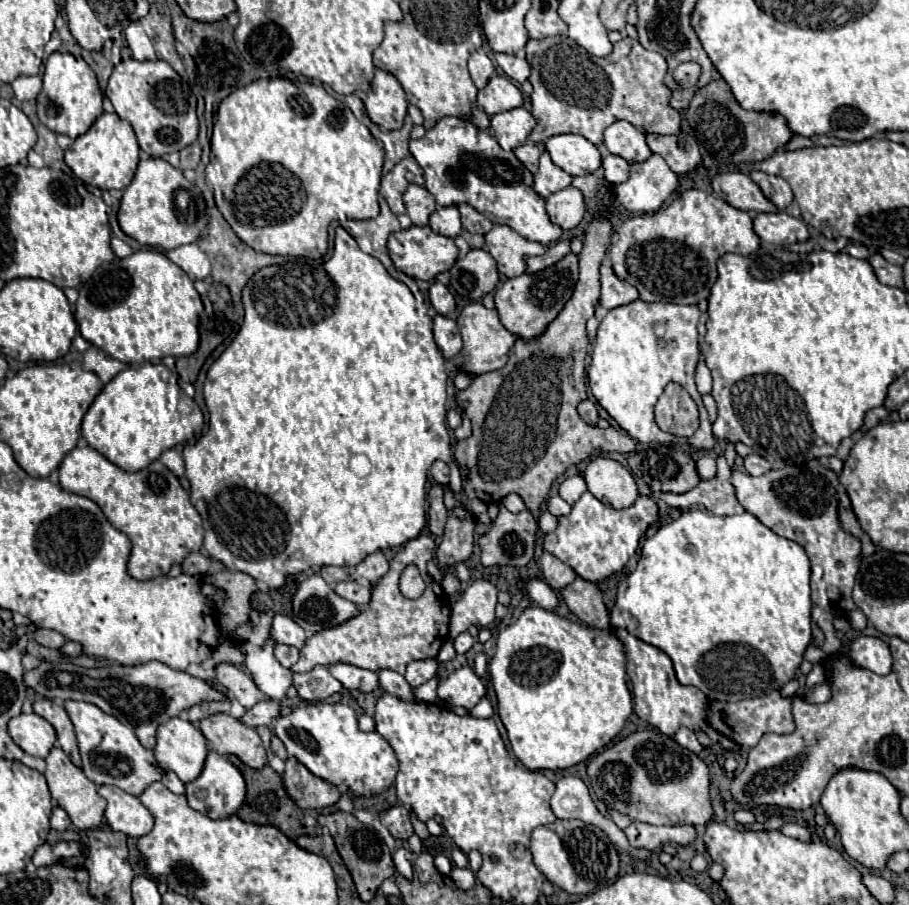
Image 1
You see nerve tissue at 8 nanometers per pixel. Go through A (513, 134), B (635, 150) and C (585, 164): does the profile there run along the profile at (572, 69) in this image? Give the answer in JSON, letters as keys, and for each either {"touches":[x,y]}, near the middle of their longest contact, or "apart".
{"A":{"touches":[534,120]},"B":{"touches":[619,120]},"C":{"touches":[576,134]}}

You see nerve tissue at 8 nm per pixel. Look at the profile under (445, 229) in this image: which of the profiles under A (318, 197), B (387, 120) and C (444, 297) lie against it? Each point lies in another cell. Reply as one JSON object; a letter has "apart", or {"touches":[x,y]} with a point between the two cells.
{"A":"apart","B":"apart","C":"apart"}

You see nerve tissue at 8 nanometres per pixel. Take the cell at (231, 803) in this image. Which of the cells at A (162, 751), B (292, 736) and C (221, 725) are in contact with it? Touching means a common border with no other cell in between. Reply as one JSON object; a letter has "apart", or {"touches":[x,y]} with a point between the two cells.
{"A":{"touches":[201,770]},"B":"apart","C":{"touches":[218,752]}}

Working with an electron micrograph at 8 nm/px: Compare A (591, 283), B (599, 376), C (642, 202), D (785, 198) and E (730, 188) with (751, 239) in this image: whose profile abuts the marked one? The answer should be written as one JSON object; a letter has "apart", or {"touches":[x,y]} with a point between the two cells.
{"A":{"touches":[609,246]},"B":{"touches":[667,302]},"C":{"touches":[654,211]},"D":"apart","E":{"touches":[730,204]}}

